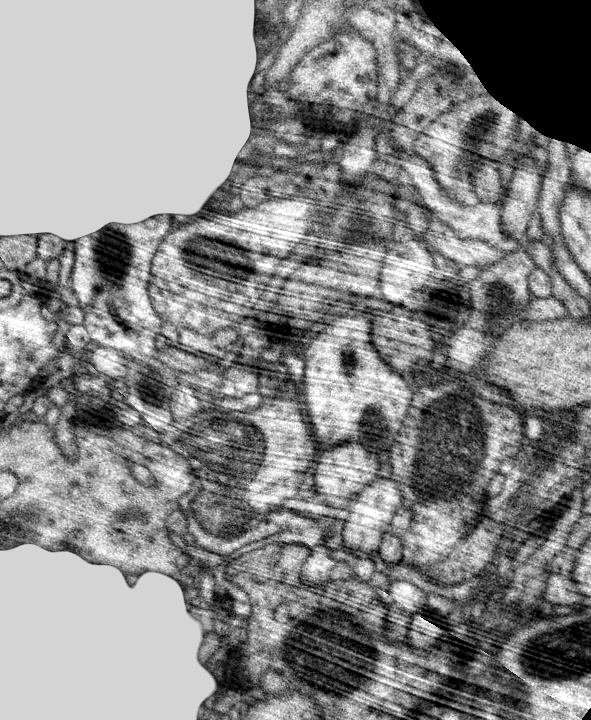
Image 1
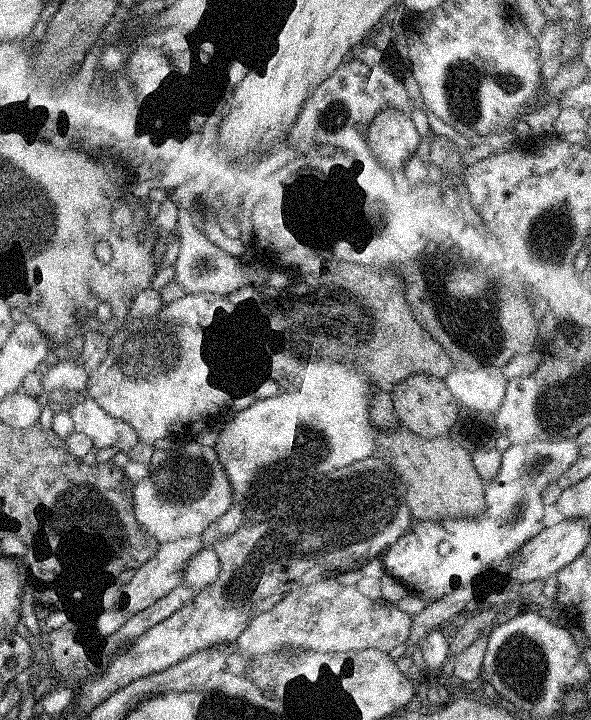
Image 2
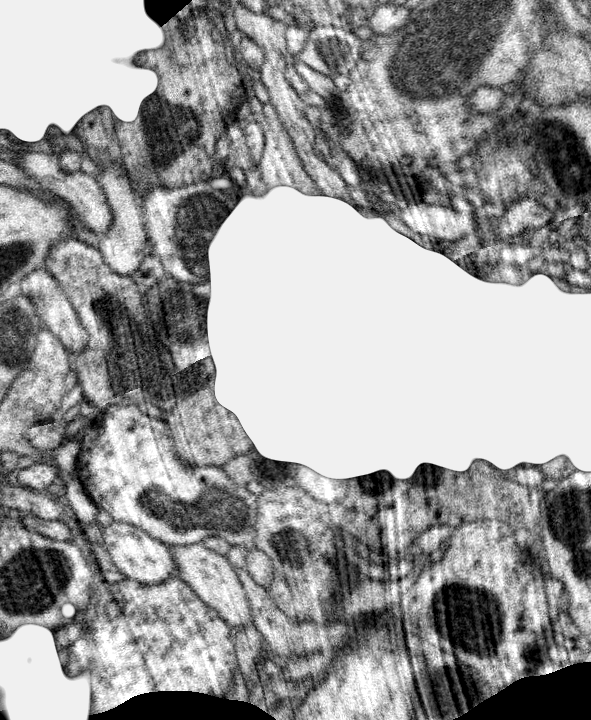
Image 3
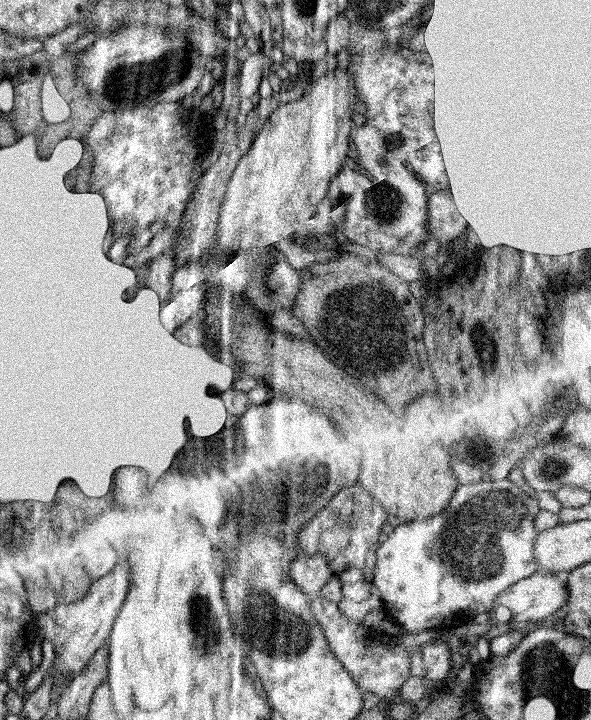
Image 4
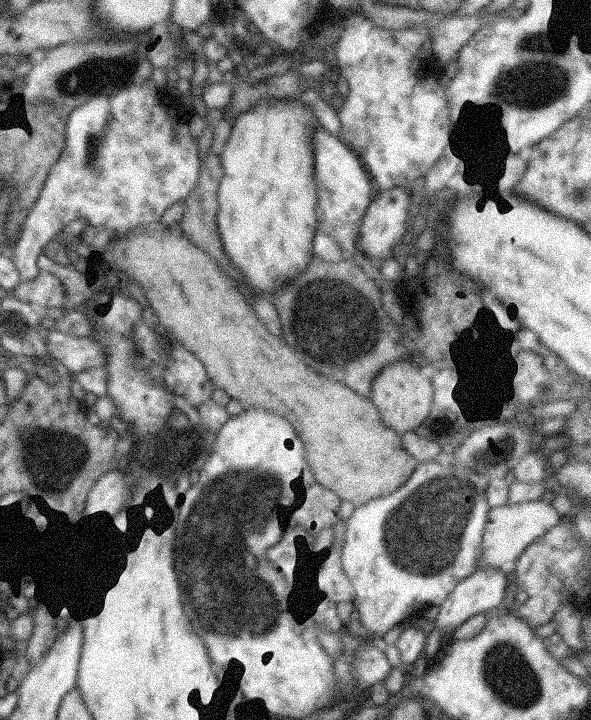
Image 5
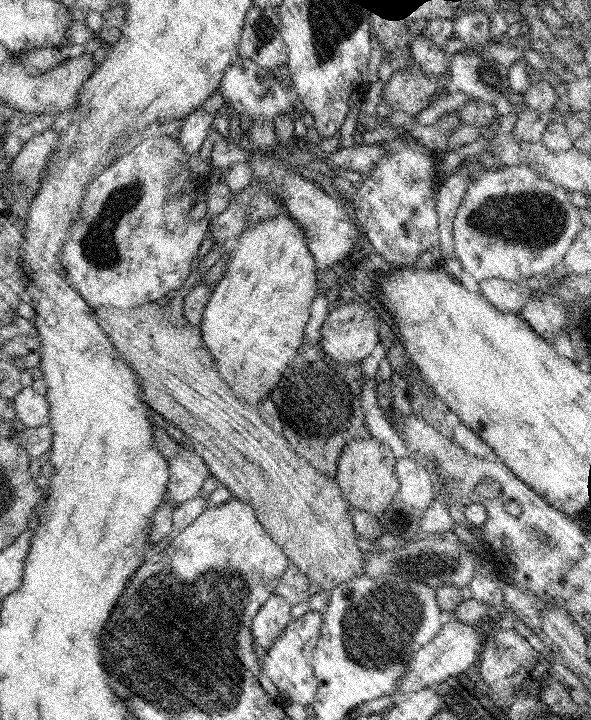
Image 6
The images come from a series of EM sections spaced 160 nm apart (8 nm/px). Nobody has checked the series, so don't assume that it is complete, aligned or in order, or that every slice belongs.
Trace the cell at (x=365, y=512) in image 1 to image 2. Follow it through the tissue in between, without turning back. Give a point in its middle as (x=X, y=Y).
(x=157, y=578)

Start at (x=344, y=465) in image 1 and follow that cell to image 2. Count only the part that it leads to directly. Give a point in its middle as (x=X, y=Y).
(x=181, y=493)

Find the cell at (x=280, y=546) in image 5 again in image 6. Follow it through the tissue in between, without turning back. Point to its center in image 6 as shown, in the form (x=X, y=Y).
(x=276, y=614)

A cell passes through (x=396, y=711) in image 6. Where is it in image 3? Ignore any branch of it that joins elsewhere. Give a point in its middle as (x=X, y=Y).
(x=137, y=556)

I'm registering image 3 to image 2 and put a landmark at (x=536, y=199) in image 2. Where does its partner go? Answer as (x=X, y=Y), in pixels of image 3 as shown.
(x=485, y=607)

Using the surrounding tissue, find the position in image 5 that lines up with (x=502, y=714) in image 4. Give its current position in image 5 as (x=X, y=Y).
(x=466, y=707)

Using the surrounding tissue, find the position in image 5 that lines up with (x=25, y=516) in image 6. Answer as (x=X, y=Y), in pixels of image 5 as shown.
(x=90, y=460)

